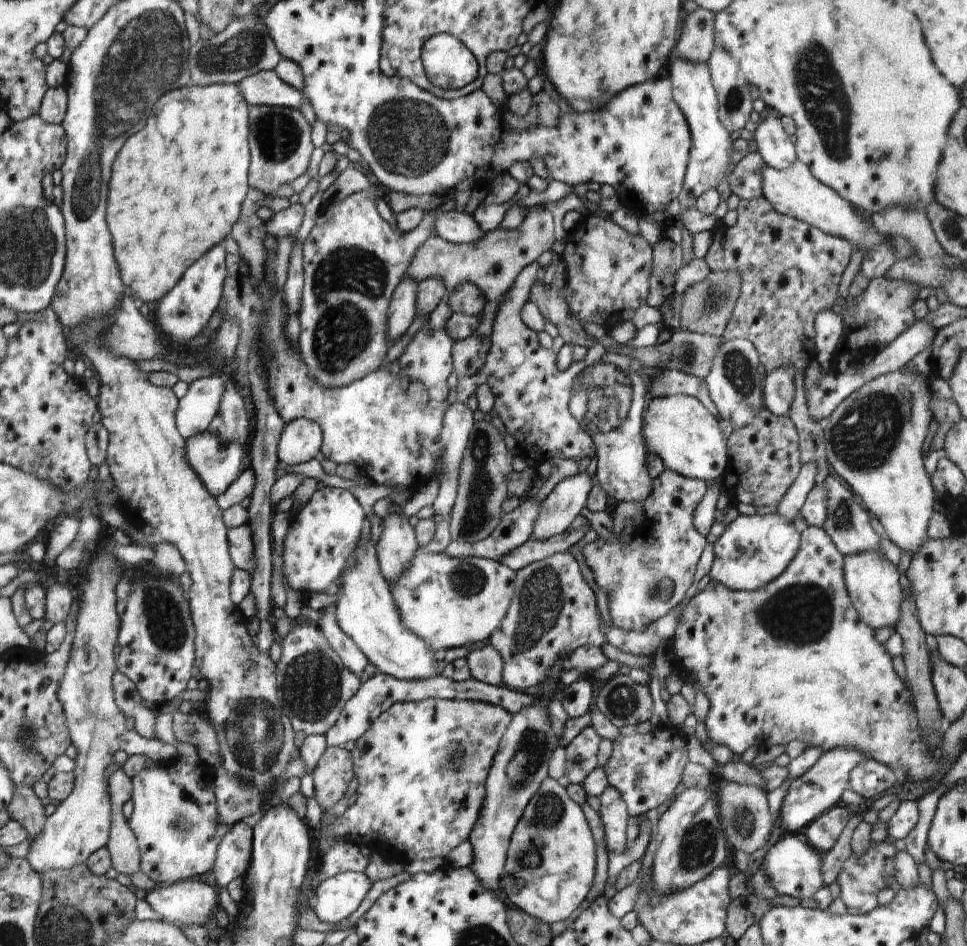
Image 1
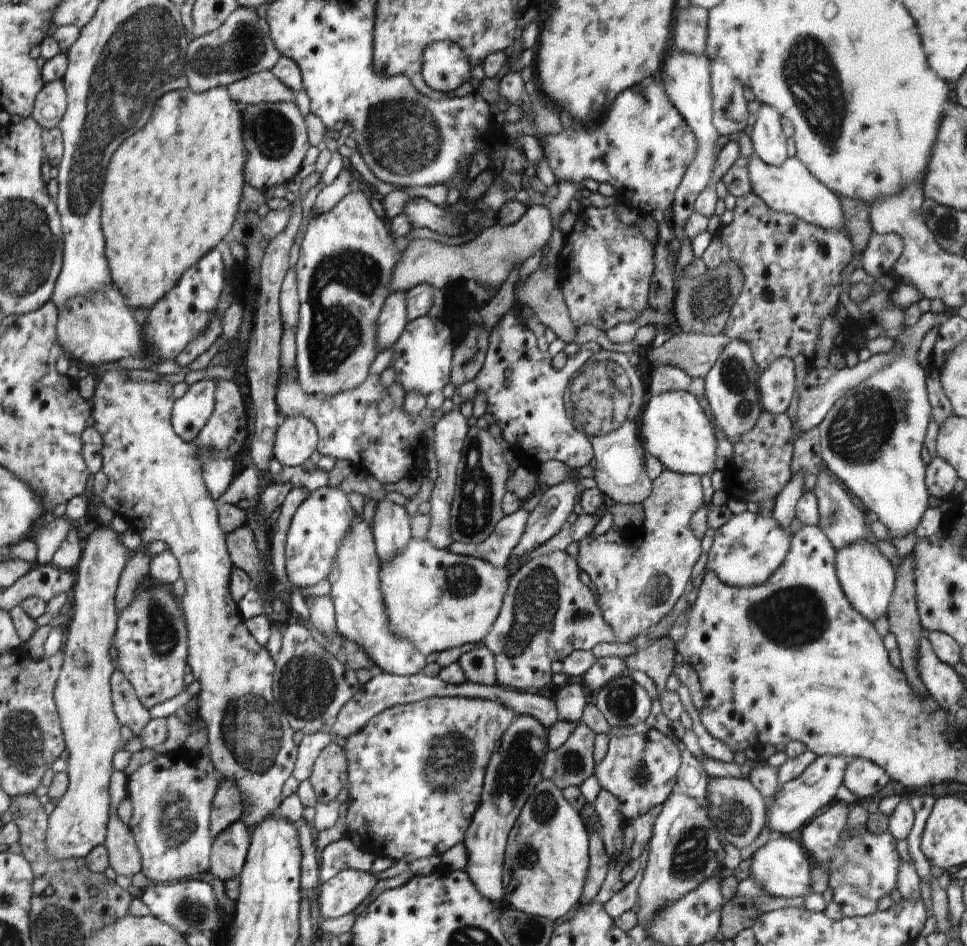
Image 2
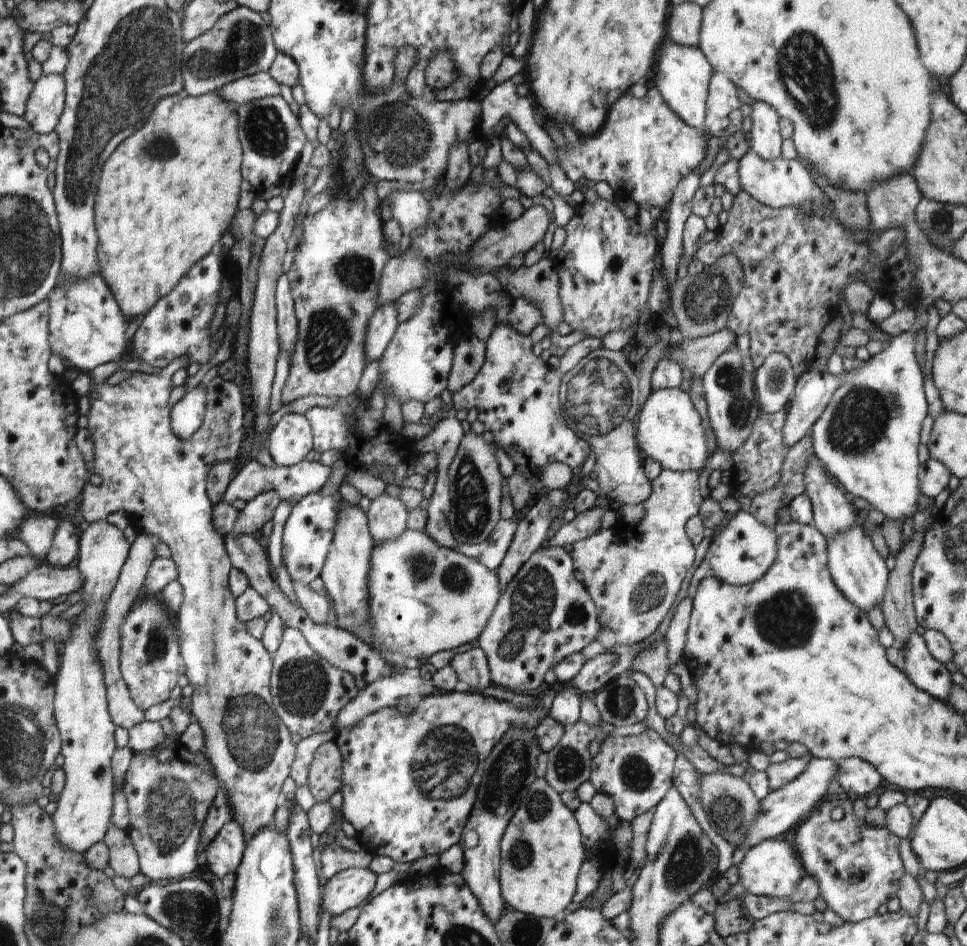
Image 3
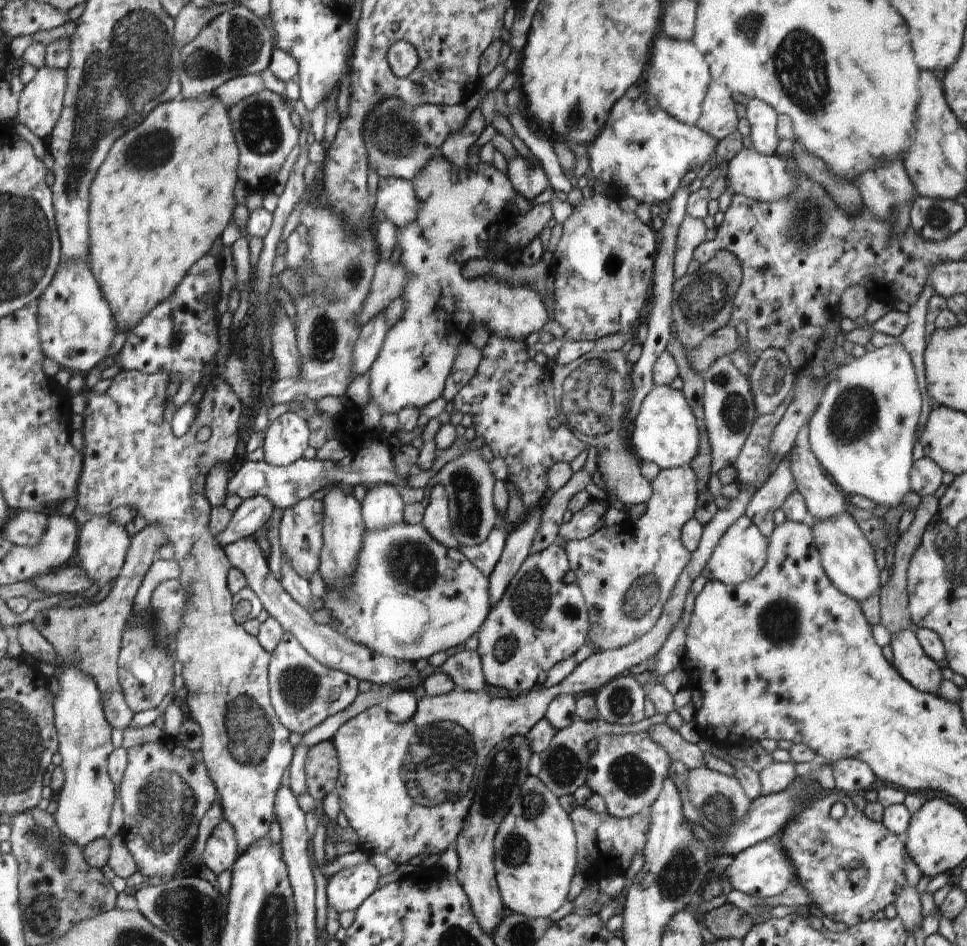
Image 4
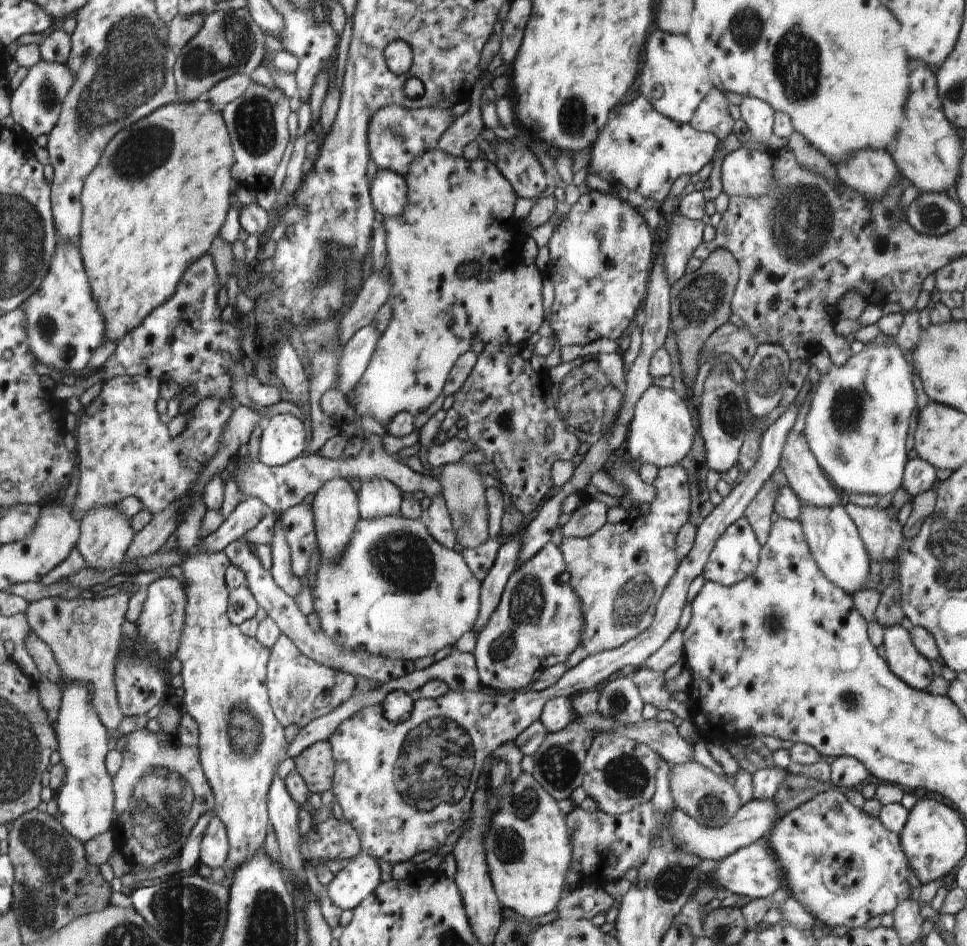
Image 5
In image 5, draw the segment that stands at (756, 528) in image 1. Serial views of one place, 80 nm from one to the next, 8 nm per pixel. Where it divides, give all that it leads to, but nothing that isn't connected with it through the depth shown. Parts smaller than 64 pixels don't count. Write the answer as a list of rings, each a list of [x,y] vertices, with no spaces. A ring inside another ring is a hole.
[[[746,517],[739,518],[718,538],[714,550],[708,557],[702,576],[706,581],[720,583],[722,586],[735,585],[738,581],[743,581],[746,577],[756,572],[761,561],[762,552],[763,544],[757,539],[751,522]]]

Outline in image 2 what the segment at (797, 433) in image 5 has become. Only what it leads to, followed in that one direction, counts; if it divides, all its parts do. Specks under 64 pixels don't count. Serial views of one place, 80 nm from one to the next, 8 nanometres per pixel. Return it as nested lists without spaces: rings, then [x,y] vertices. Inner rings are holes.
[[[822,466],[819,470],[812,492],[816,495],[818,503],[819,521],[817,525],[828,537],[828,540],[835,549],[839,549],[860,539],[866,539],[866,535],[870,533],[864,521],[866,512],[852,503],[852,497],[850,497],[849,492],[844,490],[844,488],[834,480],[834,476],[828,474],[828,469],[825,466]]]

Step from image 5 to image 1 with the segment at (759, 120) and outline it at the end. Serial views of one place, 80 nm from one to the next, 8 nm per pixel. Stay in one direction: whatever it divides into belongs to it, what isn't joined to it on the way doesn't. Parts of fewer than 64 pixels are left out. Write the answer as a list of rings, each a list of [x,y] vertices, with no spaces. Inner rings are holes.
[[[774,109],[769,110],[769,113],[758,122],[753,139],[756,140],[757,144],[756,152],[764,159],[765,164],[778,170],[784,170],[797,160],[797,154],[795,145],[792,144],[792,140],[786,134],[777,114]]]

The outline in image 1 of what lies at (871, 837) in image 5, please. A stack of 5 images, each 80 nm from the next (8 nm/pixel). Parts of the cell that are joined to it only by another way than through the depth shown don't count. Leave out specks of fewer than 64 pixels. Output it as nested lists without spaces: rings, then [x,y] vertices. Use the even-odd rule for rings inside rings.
[[[834,805],[806,827],[810,846],[825,855],[838,840],[850,815],[845,806]],[[890,836],[878,844],[871,841],[862,856],[851,855],[842,864],[835,881],[840,885],[842,902],[851,915],[863,915],[874,910],[878,906],[877,892],[889,887],[888,880],[896,872],[895,856],[898,852],[893,842]]]

